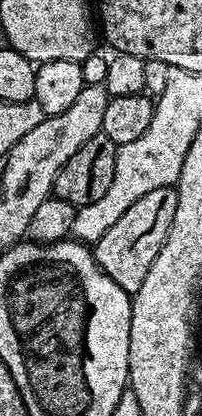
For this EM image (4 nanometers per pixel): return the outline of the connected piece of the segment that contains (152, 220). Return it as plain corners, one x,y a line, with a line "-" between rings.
160,187
136,200
93,245
94,260
125,292
138,292
167,238
172,217
176,214
178,191
175,187

